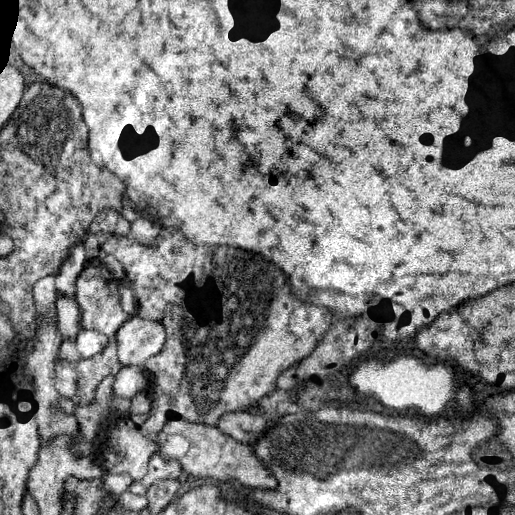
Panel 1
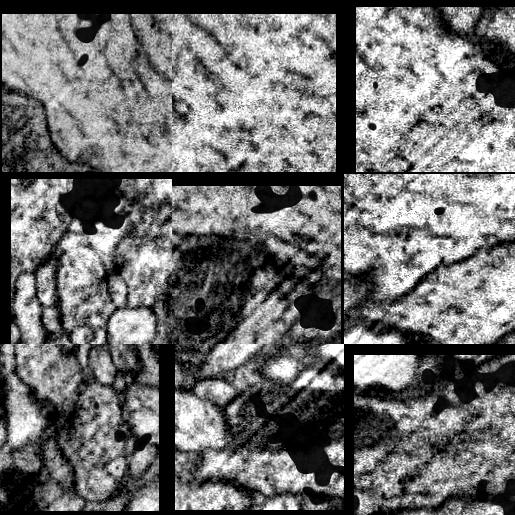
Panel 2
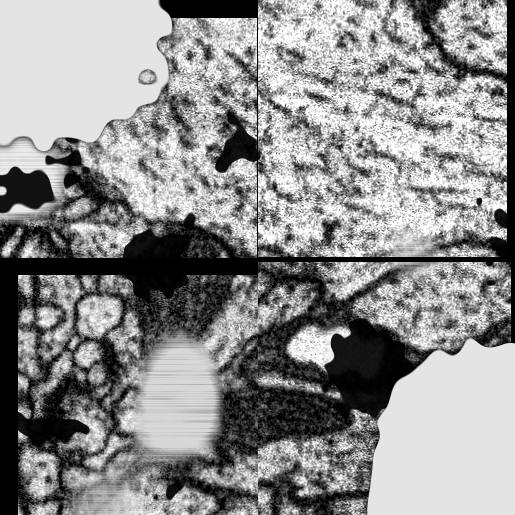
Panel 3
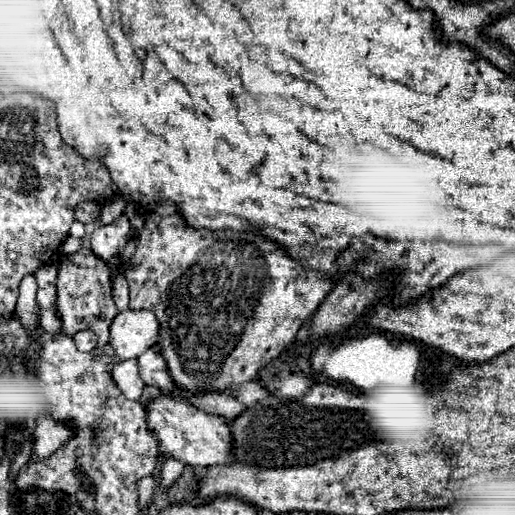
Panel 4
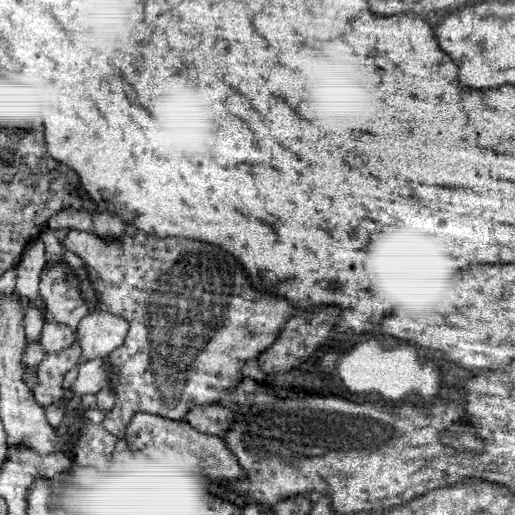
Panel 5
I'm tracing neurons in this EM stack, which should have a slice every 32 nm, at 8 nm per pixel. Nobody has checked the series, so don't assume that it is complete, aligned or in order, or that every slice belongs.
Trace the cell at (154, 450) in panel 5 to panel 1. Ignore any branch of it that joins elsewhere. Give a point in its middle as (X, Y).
(203, 451)

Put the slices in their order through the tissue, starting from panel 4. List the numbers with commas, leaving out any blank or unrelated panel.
4, 2, 3, 1, 5

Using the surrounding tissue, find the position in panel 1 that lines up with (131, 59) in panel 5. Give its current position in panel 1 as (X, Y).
(177, 67)

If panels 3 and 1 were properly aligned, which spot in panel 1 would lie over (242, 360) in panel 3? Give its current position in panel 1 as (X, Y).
(285, 382)

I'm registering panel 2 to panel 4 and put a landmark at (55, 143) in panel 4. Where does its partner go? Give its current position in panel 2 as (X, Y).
(44, 144)

